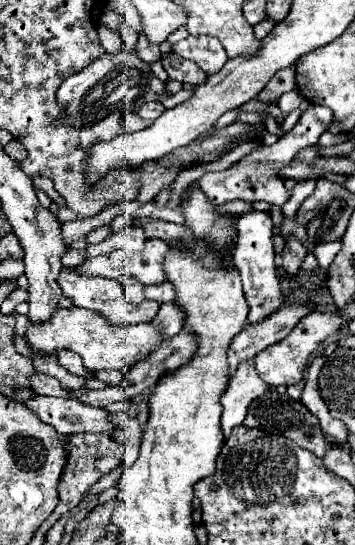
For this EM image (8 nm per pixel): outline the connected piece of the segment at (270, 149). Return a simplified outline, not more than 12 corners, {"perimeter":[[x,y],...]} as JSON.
{"perimeter":[[310,104],[286,136],[260,146],[238,166],[204,174],[196,188],[214,206],[236,198],[282,206],[290,198],[276,176],[332,122]]}

